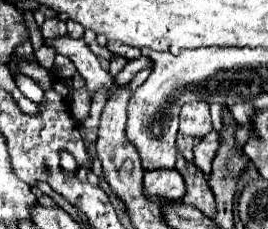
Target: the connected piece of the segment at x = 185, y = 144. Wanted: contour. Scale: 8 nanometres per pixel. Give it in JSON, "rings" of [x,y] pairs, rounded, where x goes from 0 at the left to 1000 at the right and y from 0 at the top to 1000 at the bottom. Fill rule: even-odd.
{"rings":[[[668,585],[660,594],[660,655],[690,681],[698,707],[720,699],[720,638],[743,620],[750,603],[720,603],[720,594],[690,594],[690,585]]]}

